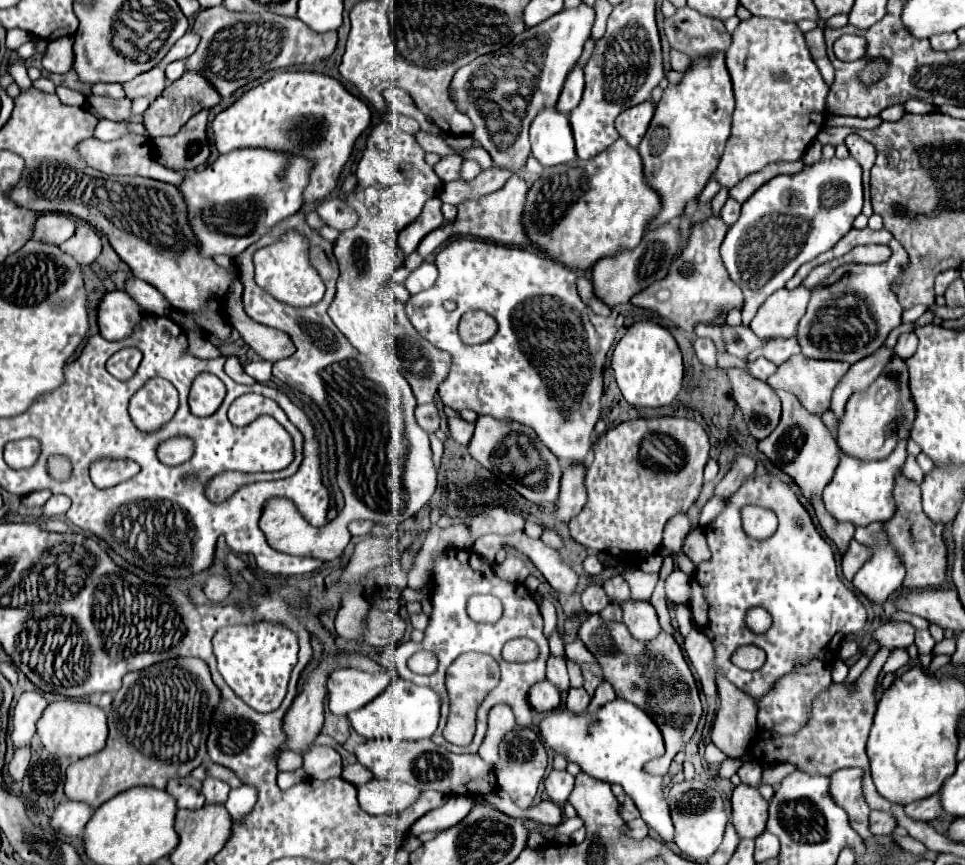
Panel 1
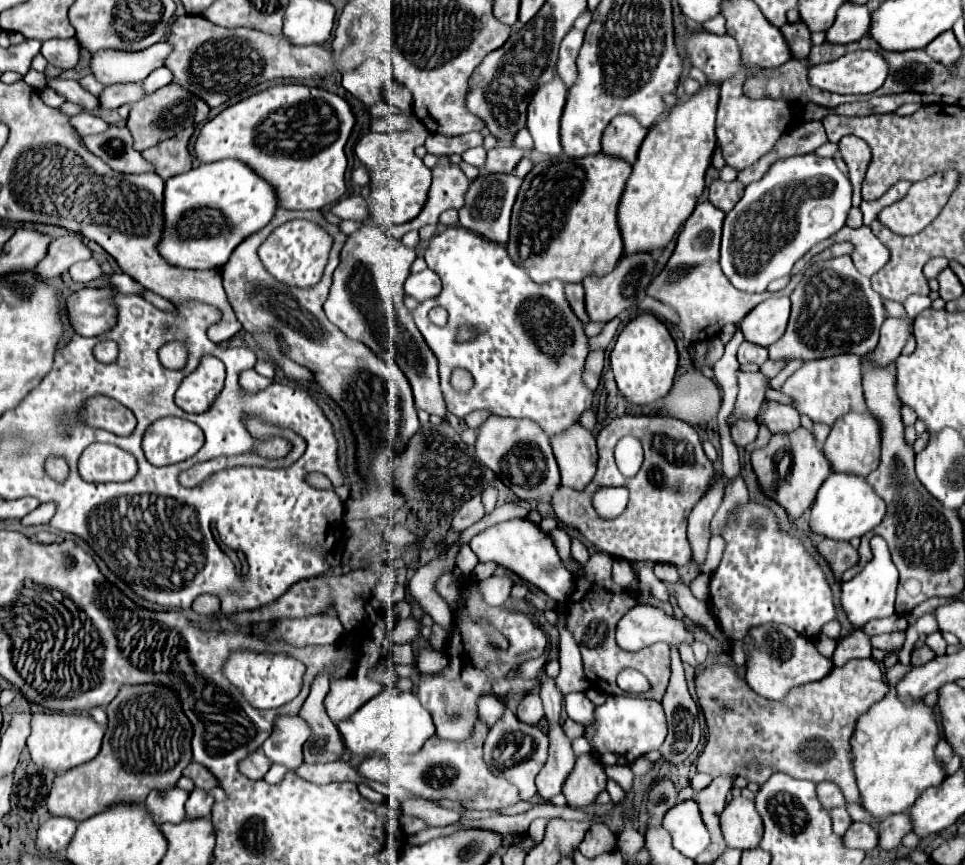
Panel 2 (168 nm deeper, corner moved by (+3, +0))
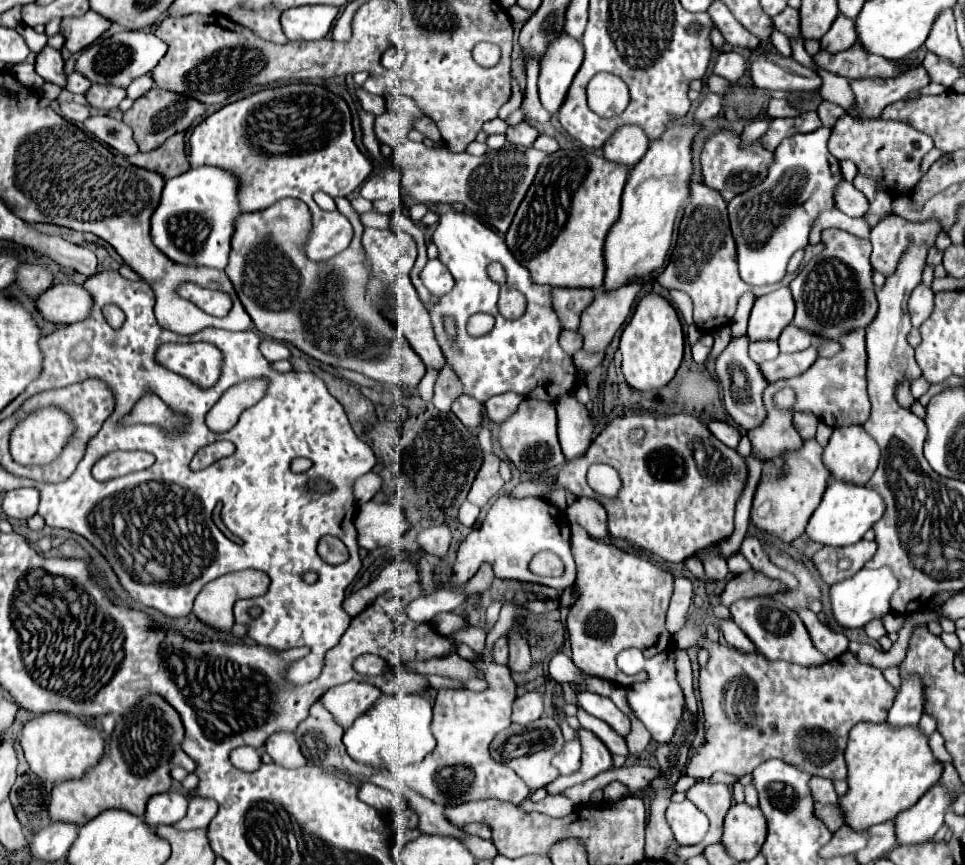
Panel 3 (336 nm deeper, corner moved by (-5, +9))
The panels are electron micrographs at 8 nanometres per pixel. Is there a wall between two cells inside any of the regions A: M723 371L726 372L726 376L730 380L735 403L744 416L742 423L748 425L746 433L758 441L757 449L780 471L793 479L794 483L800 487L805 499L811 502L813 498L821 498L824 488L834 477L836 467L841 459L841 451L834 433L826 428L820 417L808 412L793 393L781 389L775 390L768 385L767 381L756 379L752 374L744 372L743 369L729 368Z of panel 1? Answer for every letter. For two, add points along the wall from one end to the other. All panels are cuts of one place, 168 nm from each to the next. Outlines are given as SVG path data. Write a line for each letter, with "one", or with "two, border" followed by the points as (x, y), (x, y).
A: two, border (775, 390), (775, 394), (780, 401), (778, 424), (774, 430), (758, 441)

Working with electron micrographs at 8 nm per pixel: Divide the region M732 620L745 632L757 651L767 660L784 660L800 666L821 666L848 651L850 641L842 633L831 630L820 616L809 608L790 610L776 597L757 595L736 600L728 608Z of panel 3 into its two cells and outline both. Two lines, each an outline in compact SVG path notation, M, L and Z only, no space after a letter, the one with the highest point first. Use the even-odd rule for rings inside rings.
M757 595L753 598L736 600L728 609L733 622L745 632L755 644L758 653L765 656L767 660L784 660L805 667L821 666L828 662L826 656L814 646L805 623L801 621L797 612L787 608L778 598Z
M798 607L796 612L801 621L805 623L814 646L826 656L827 661L848 651L848 644L850 644L848 638L842 633L831 630L815 612L803 607Z

